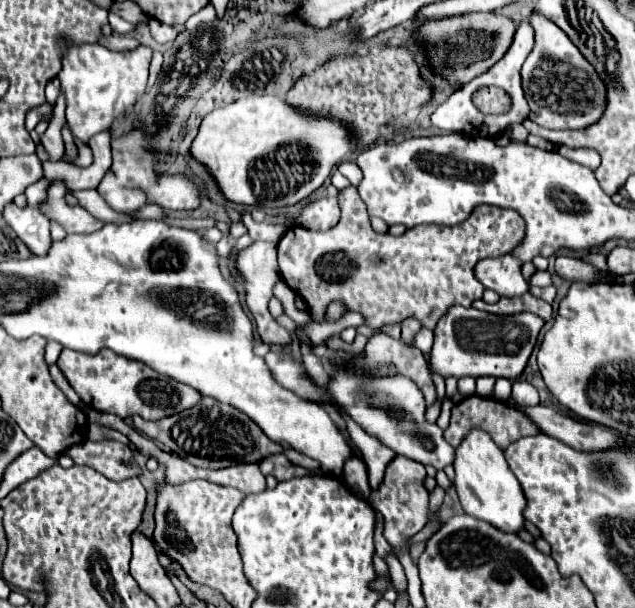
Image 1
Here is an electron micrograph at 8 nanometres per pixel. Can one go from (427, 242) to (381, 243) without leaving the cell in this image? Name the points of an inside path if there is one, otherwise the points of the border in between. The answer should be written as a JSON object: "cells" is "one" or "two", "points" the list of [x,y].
{"cells":"one","points":[[405,240]]}

